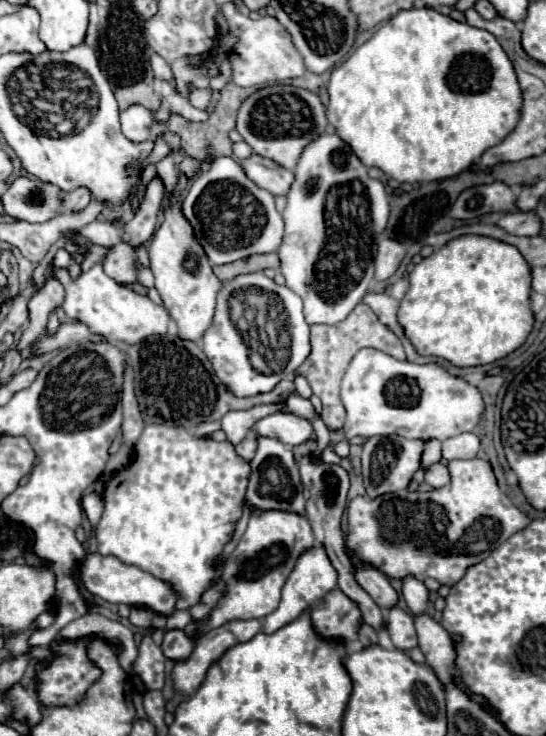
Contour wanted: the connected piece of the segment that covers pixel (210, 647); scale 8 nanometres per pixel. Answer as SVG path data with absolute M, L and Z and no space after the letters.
M235 620L235 622L229 622L229 624L221 626L221 628L215 628L215 630L207 632L207 634L203 634L201 638L197 638L191 656L187 660L183 660L183 662L175 662L175 666L171 670L173 688L177 692L185 694L185 696L191 696L201 686L201 682L205 680L205 674L207 674L209 666L213 662L217 662L227 648L231 648L235 642L247 642L247 640L251 640L259 630L261 630L261 622L259 620Z

